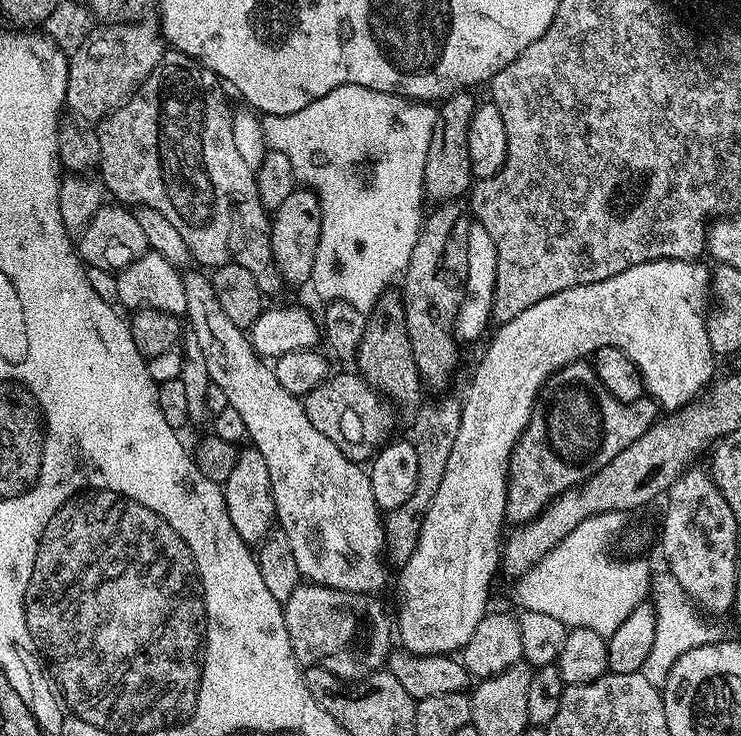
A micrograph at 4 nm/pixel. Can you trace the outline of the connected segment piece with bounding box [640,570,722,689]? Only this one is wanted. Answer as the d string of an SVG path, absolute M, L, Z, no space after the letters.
M660 570L660 573L653 575L650 580L650 603L652 609L656 611L656 621L654 622L654 646L650 646L650 655L647 656L646 662L642 662L640 672L646 678L646 682L650 682L655 688L663 689L666 678L670 674L670 670L674 666L674 662L678 662L678 658L682 658L682 654L686 654L686 650L694 650L703 644L714 644L721 639L722 633L716 624L707 624L705 613L696 607L696 603L686 594L686 590L682 590L682 586L678 586L678 578L674 578L674 574L670 574L667 570Z

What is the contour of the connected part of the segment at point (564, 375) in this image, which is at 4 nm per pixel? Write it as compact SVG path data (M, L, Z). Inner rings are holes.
M588 362L568 364L560 372L549 376L540 387L540 396L534 402L530 422L526 430L518 438L508 463L508 489L506 490L505 521L509 525L519 526L530 522L543 510L555 496L560 496L566 490L588 480L610 458L618 458L630 442L642 438L646 430L658 419L658 405L651 398L641 398L630 402L622 402L604 391L600 381L596 378L595 367Z

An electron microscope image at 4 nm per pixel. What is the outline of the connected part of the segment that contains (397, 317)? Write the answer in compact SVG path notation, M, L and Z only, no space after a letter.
M385 292L372 307L372 311L367 313L365 333L362 334L361 344L357 348L354 364L368 385L376 389L385 400L391 402L393 398L400 398L402 406L408 404L410 408L419 408L422 404L422 381L418 366L414 362L410 334L406 330L404 302L397 293L395 296L394 292Z

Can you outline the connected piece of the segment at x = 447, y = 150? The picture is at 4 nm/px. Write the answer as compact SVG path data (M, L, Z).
M471 91L456 92L439 105L434 130L430 134L430 150L426 150L426 170L424 171L424 194L433 205L447 204L461 199L460 191L471 189L474 183L472 167L470 166L470 146L468 145L468 130L470 118L474 118L477 97L472 97Z

